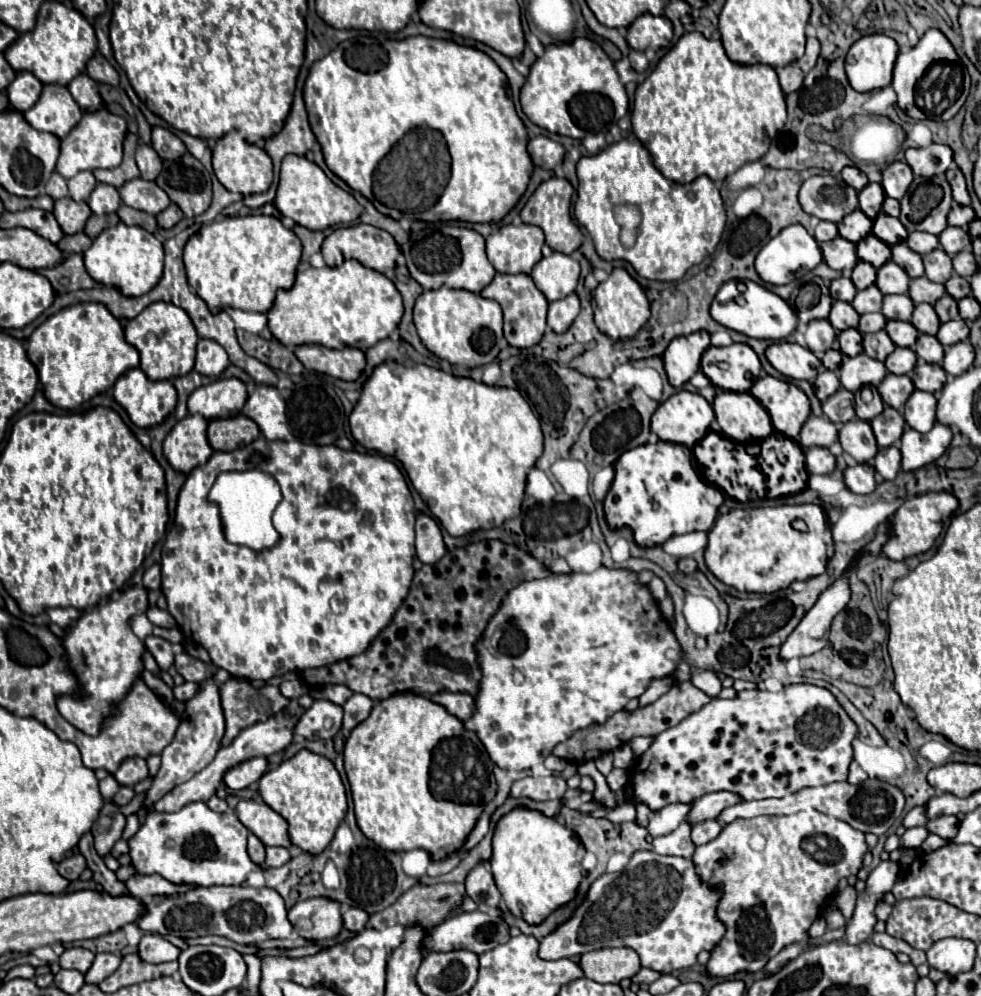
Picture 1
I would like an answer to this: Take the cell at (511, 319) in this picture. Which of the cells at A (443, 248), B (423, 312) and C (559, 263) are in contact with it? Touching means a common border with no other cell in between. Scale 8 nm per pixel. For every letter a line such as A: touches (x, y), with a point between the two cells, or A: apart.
A: touches (489, 283)
B: touches (501, 313)
C: touches (538, 288)

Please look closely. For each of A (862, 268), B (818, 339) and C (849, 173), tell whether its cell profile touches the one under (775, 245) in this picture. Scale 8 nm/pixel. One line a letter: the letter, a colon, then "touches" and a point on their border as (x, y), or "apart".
A: apart
B: apart
C: apart

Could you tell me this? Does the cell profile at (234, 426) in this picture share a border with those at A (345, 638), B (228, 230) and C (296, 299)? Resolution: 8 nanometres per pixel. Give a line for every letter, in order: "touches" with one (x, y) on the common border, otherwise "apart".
A: touches (237, 447)
B: apart
C: apart

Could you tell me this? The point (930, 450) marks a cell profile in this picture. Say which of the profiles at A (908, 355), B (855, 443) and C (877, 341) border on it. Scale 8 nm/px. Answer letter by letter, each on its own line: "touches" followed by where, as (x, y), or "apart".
A: apart
B: apart
C: apart

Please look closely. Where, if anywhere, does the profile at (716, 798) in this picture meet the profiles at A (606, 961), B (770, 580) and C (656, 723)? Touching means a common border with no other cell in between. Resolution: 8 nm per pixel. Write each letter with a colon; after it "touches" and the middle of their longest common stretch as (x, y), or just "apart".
A: apart
B: apart
C: apart

